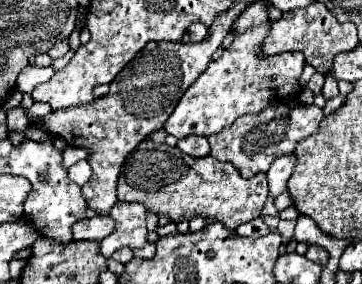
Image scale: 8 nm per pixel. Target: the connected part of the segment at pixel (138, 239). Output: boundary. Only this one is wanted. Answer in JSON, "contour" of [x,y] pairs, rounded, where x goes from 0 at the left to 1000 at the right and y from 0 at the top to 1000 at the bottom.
{"contour":[[[326,708],[304,764],[315,771],[315,813],[276,849],[276,891],[287,905],[309,905],[309,891],[331,870],[387,877],[403,863],[409,806],[403,806],[403,736],[392,715],[348,715]]]}

